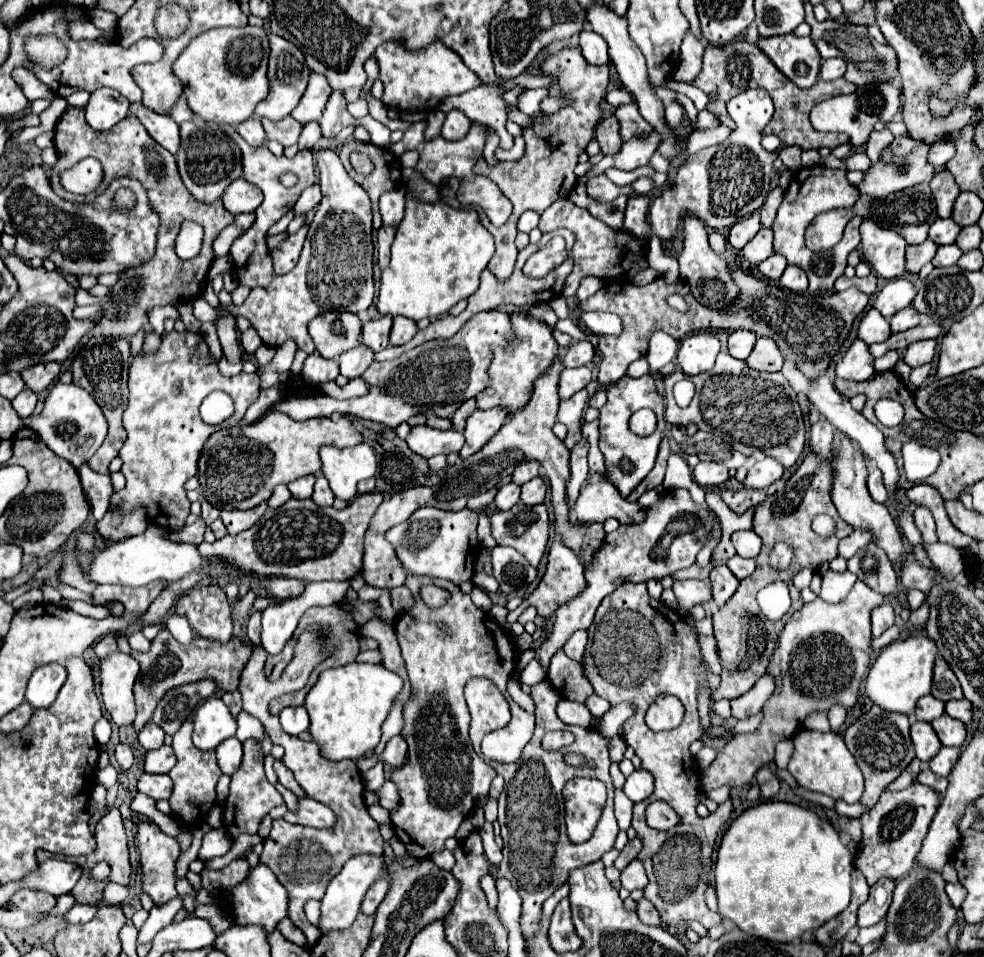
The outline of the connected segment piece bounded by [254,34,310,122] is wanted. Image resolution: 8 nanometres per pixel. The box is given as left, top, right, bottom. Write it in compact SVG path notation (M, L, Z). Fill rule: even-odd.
M270 34L270 66L268 66L268 80L270 80L270 94L256 106L254 116L256 118L268 118L268 120L282 120L284 116L288 116L300 102L306 84L308 84L308 76L310 76L310 68L304 62L302 52L290 44L288 40Z

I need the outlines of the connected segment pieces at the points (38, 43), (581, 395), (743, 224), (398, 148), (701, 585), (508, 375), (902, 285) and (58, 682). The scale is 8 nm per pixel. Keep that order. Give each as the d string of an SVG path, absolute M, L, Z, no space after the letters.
M30 36L26 42L26 52L32 60L44 64L46 68L60 64L66 56L66 48L54 36Z
M586 388L576 392L572 398L568 400L560 400L560 410L558 410L558 422L568 426L568 436L564 440L564 444L572 450L580 440L580 422L582 422L582 414L584 408L588 406L588 398L586 398Z
M752 214L748 218L742 218L738 220L738 224L734 224L730 228L730 234L728 234L728 242L740 250L748 240L752 240L752 236L760 230L760 216L758 214Z
M420 120L420 122L414 122L406 132L404 132L404 138L398 142L398 144L392 144L390 150L400 156L404 150L414 150L418 148L422 142L424 142L424 130L426 130L426 122Z
M674 578L672 590L676 594L676 612L680 616L686 616L694 604L700 604L702 600L708 600L712 596L710 584L706 584L702 580L684 580L682 582L682 580Z
M512 312L510 322L514 326L514 344L510 344L510 348L498 348L498 352L494 352L494 360L488 368L490 384L476 396L476 406L480 410L488 410L494 406L510 406L512 410L522 408L530 400L534 380L558 356L558 344L552 336L550 326L530 318L528 312Z
M894 278L878 294L878 298L874 302L874 308L882 316L894 316L898 310L910 306L914 296L916 296L916 288L914 288L914 284L910 280Z
M44 664L36 668L26 686L26 702L34 708L46 708L56 700L62 684L66 680L66 668L62 664Z

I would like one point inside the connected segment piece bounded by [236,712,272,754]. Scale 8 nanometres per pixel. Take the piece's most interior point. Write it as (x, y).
(249, 726)

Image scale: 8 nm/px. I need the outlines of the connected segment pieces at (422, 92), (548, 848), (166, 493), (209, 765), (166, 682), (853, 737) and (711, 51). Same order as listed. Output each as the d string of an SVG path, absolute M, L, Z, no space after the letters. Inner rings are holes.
M384 42L376 48L374 56L380 64L380 80L384 84L382 104L392 110L436 110L440 102L448 96L464 94L472 88L478 88L480 78L462 62L462 58L442 42L430 42L420 50L410 50L402 42Z
M544 680L531 687L530 695L536 702L536 730L534 730L532 740L524 746L520 760L512 762L512 764L500 764L494 760L486 760L506 782L504 790L498 798L498 814L500 814L498 824L502 828L502 840L504 840L504 848L502 848L504 860L498 866L498 876L508 878L522 898L520 924L522 924L524 938L534 936L534 932L538 930L540 914L542 914L542 902L566 882L568 872L600 860L602 854L614 846L614 840L618 834L614 813L615 788L612 788L612 780L608 774L608 768L610 768L608 738L604 738L594 728L568 726L568 724L560 722L554 712L560 694L556 694L554 687L547 682L548 680ZM550 730L570 730L576 736L576 742L568 748L562 748L556 752L546 752L546 750L542 750L540 740ZM570 752L584 756L590 764L570 766L564 760L566 754L570 754ZM576 776L602 780L606 784L608 795L606 808L602 810L602 816L594 830L594 838L590 838L584 844L572 844L566 836L566 826L564 826L562 788L568 780L572 780Z
M172 330L162 338L156 352L146 354L142 350L132 358L128 376L130 400L124 412L128 438L120 450L126 488L110 498L110 508L116 508L122 514L144 508L150 522L170 534L178 534L184 526L184 518L190 514L184 484L198 472L196 464L200 450L212 432L240 424L246 408L256 402L260 394L258 374L222 376L200 332ZM214 390L222 390L234 400L234 414L220 426L204 424L198 412L202 400Z
M184 720L180 730L174 734L172 748L176 752L178 764L168 772L172 782L174 782L174 790L172 790L172 796L170 796L170 806L172 806L172 810L174 810L174 814L178 816L180 822L184 822L186 826L192 826L192 824L202 822L202 818L214 806L216 784L218 784L218 778L222 776L222 770L218 768L214 750L212 752L202 752L192 744L192 722L190 720Z
M162 630L154 640L148 652L136 652L136 660L140 662L140 676L134 688L136 696L136 720L134 730L140 732L146 722L150 722L156 704L162 696L172 690L174 686L198 682L198 680L212 680L218 684L218 690L236 690L238 688L238 674L246 660L250 658L246 638L230 638L228 642L214 642L204 638L194 638L192 644L184 646L176 642L168 630Z
M870 708L862 714L846 732L844 740L848 750L854 754L858 768L864 774L866 790L862 794L862 804L874 806L884 792L884 788L900 776L900 772L914 760L914 746L910 738L910 718L898 712L882 712L882 708Z
M744 38L734 40L734 44L708 44L702 56L702 70L698 74L698 78L692 82L692 86L708 92L718 92L720 100L712 102L710 110L714 114L720 116L722 125L727 126L731 130L735 128L734 122L729 116L726 109L726 102L736 96L738 92L742 92L744 88L766 88L768 94L774 100L776 112L772 122L768 122L768 126L764 128L764 134L774 134L782 140L784 146L800 146L802 150L818 150L822 146L826 148L836 148L840 144L848 142L846 134L832 134L832 132L818 132L812 128L808 114L810 110L822 102L828 100L830 96L840 96L840 94L852 94L856 90L854 84L850 84L846 78L838 78L836 82L824 82L818 80L818 84L814 84L814 88L810 88L808 92L800 90L794 82L786 80L786 76L782 76L782 72L778 72L778 68L774 68L774 64L770 64L770 60L766 60L764 52L758 48L758 44L750 44Z

